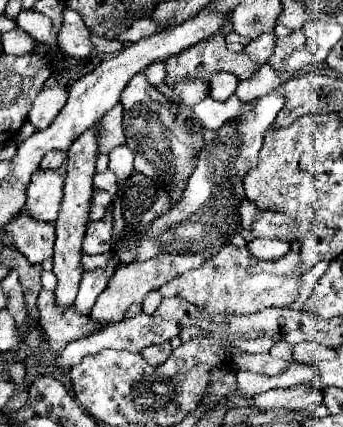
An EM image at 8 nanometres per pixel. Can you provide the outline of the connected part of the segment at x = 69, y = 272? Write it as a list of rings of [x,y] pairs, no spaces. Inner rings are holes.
[[[95,126],[89,128],[85,134],[81,134],[69,148],[69,158],[67,158],[67,174],[65,174],[65,186],[63,186],[63,200],[61,200],[61,212],[59,218],[55,220],[57,228],[57,240],[55,240],[55,264],[53,272],[57,274],[59,286],[55,290],[57,304],[63,308],[69,308],[75,302],[79,282],[83,268],[79,264],[83,252],[81,252],[81,240],[85,236],[85,228],[89,222],[89,202],[93,194],[93,176],[95,176],[95,160],[97,160],[97,130]]]

